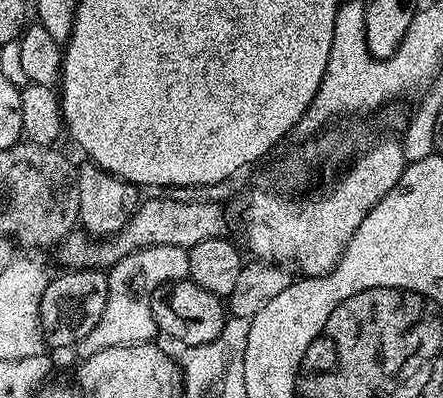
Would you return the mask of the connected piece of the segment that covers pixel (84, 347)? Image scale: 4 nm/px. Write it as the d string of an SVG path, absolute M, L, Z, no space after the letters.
M154 245L131 252L107 273L109 299L101 322L94 328L88 340L80 342L77 352L86 359L108 347L140 345L152 342L158 336L156 320L153 319L152 295L159 286L167 285L188 278L189 259L187 250L168 245Z

